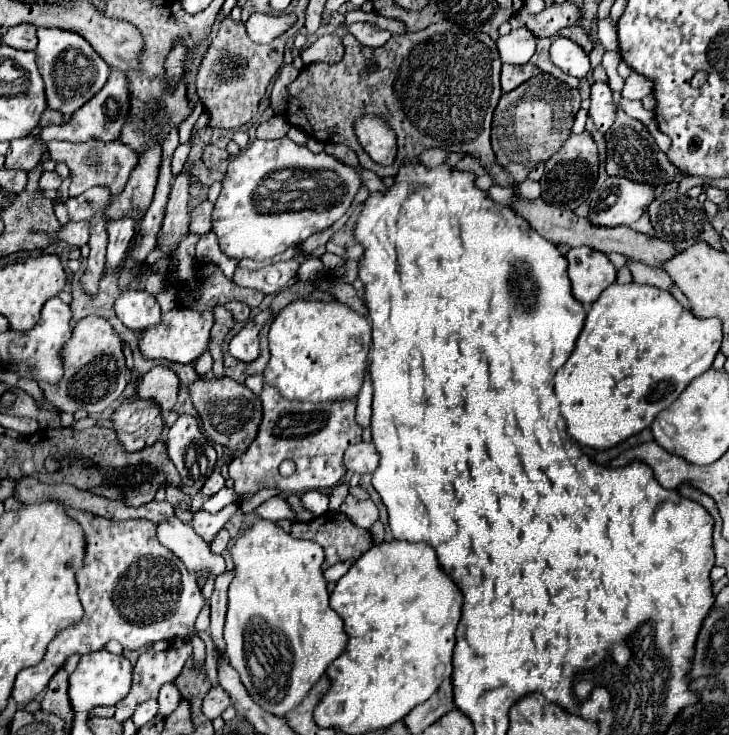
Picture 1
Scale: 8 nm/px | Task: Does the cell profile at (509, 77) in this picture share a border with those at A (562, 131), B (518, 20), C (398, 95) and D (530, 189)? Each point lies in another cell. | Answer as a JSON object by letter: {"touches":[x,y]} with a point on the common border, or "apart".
{"A":{"touches":[521,83]},"B":"apart","C":{"touches":[500,79]},"D":"apart"}

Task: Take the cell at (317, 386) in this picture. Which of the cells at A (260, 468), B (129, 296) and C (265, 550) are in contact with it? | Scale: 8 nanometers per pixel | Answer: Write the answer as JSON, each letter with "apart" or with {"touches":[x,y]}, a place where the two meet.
{"A":{"touches":[305,400]},"B":"apart","C":"apart"}

